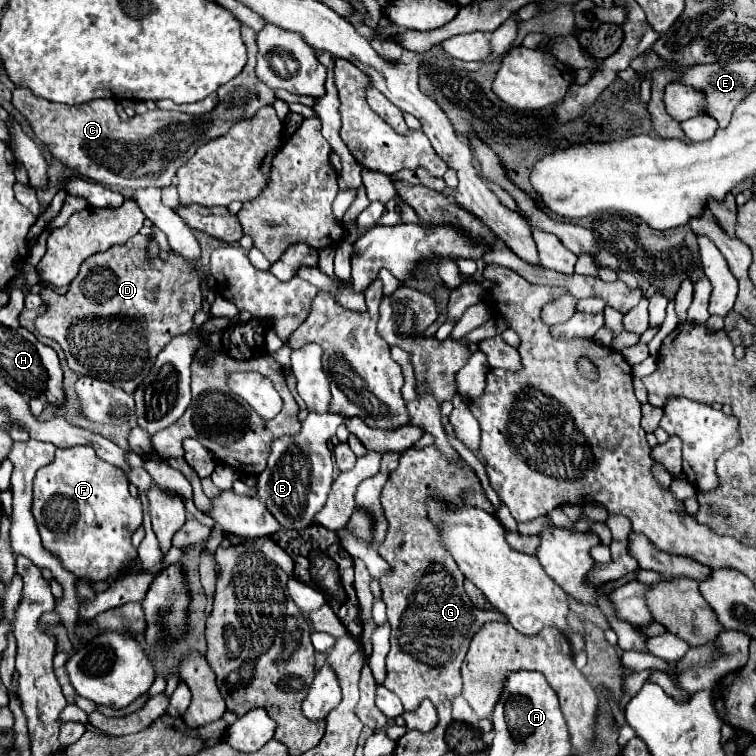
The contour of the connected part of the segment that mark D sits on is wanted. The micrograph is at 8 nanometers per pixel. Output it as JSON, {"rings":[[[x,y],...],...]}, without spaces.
{"rings":[[[136,235],[126,245],[116,245],[106,253],[88,257],[70,283],[66,295],[58,295],[50,287],[40,293],[50,309],[34,323],[40,335],[60,343],[66,353],[68,367],[74,373],[116,383],[126,393],[134,393],[136,387],[146,379],[156,355],[170,343],[174,335],[186,333],[194,327],[194,313],[202,309],[200,281],[178,257],[170,257],[166,261],[160,257],[148,257],[148,245],[152,239],[154,237]]]}

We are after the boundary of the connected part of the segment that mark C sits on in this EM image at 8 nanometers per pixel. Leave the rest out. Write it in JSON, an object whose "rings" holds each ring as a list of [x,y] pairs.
{"rings":[[[242,25],[242,39],[248,47],[248,63],[244,71],[238,77],[234,77],[230,83],[218,89],[218,107],[212,113],[206,113],[200,117],[178,113],[178,111],[150,109],[144,115],[134,115],[128,121],[120,121],[114,109],[114,99],[92,99],[92,103],[84,103],[84,107],[64,107],[64,103],[48,103],[48,99],[34,97],[32,91],[24,87],[18,87],[14,91],[12,103],[26,117],[38,141],[50,151],[54,159],[62,161],[70,169],[104,185],[132,187],[132,177],[124,177],[124,173],[120,171],[120,165],[112,167],[104,163],[102,159],[104,155],[118,155],[118,147],[110,149],[110,145],[146,143],[148,137],[152,137],[156,131],[164,131],[164,141],[176,141],[176,151],[172,151],[172,161],[168,161],[164,169],[160,171],[160,175],[152,179],[152,185],[166,187],[170,185],[170,179],[176,175],[176,169],[182,167],[196,153],[198,147],[202,147],[210,139],[224,135],[236,121],[248,119],[260,107],[272,105],[276,101],[274,91],[268,85],[264,85],[256,75],[256,33],[248,25]]]}

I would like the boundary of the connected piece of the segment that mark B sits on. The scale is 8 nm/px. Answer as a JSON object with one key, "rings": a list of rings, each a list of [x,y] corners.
{"rings":[[[310,413],[296,437],[280,437],[272,443],[268,467],[258,475],[258,499],[284,529],[304,529],[324,507],[332,485],[332,453],[328,443],[346,417],[336,413]]]}

